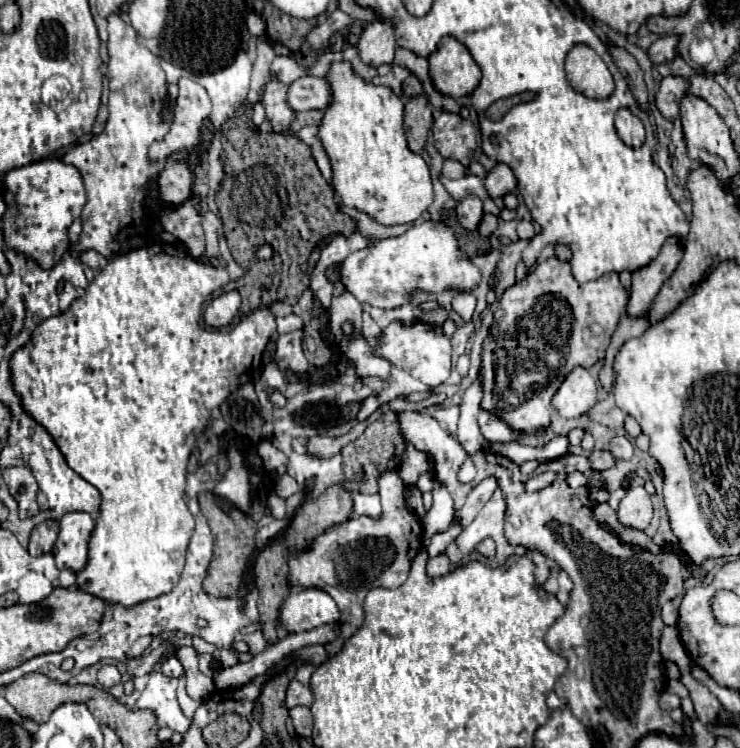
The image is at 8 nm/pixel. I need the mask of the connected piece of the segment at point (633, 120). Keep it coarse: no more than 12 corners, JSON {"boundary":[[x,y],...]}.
{"boundary":[[621,108],[615,114],[619,138],[639,148],[645,140],[641,120]]}

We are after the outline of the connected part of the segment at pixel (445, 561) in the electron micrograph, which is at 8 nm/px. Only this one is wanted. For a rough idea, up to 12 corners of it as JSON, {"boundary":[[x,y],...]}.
{"boundary":[[445,554],[427,560],[427,574],[441,578],[451,570]]}

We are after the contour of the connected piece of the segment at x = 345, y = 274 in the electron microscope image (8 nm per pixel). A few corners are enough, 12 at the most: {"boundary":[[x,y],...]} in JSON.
{"boundary":[[423,222],[347,256],[361,304],[471,290],[481,272],[443,222]]}

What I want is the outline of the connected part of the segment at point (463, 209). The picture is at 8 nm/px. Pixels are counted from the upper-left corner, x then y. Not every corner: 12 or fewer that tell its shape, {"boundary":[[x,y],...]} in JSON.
{"boundary":[[467,196],[455,208],[465,230],[477,230],[483,202]]}

